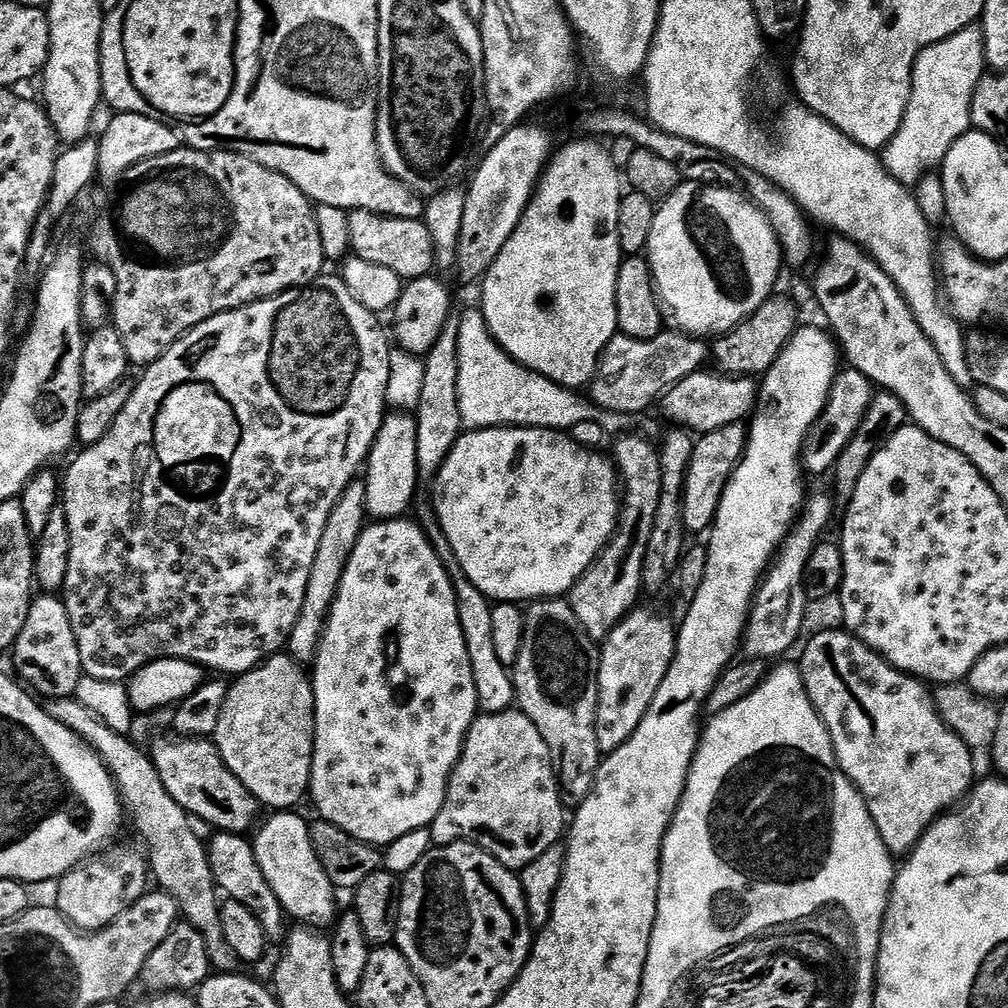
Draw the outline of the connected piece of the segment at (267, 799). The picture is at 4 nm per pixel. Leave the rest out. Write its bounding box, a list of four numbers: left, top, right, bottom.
[214,654,316,810]

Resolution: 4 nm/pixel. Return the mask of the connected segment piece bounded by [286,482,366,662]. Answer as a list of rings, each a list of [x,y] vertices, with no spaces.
[[[353,482],[349,484],[340,501],[334,506],[334,510],[326,522],[326,528],[322,530],[322,540],[318,542],[318,552],[314,554],[314,566],[310,570],[310,582],[306,586],[304,605],[300,611],[298,622],[292,628],[292,635],[288,637],[287,651],[297,661],[308,662],[315,657],[316,648],[324,634],[328,611],[332,608],[336,597],[336,588],[340,584],[348,556],[365,527],[364,490],[359,483]]]

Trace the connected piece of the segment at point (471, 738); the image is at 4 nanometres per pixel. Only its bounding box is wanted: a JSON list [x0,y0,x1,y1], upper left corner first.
[430,710,566,870]

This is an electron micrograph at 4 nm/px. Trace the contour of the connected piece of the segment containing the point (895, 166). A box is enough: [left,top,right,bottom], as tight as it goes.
[882,26,986,186]

